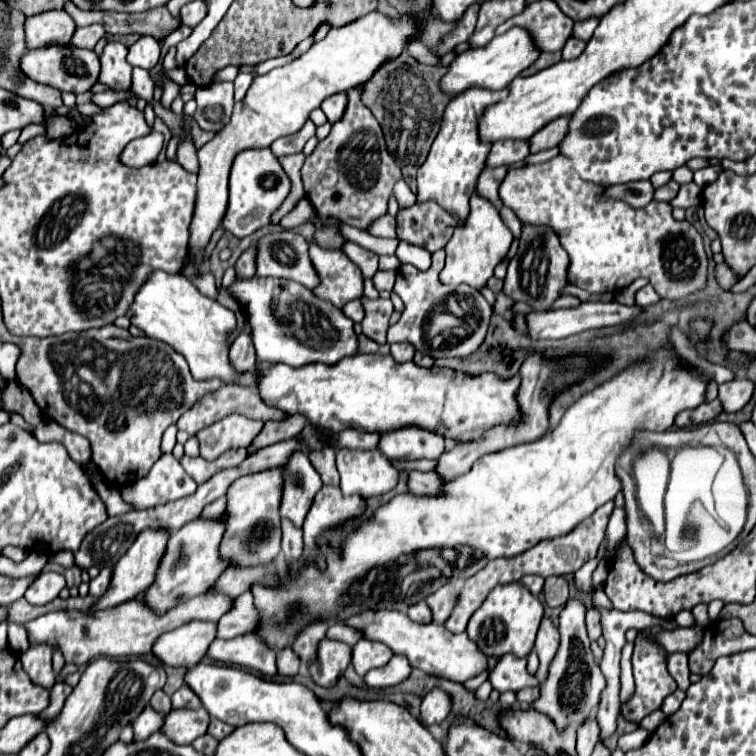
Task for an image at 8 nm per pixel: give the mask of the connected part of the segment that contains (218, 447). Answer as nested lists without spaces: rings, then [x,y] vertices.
[[[228,415],[196,435],[200,441],[200,455],[212,461],[230,447],[248,447],[254,437],[262,431],[262,427],[262,421],[252,421],[242,415]]]

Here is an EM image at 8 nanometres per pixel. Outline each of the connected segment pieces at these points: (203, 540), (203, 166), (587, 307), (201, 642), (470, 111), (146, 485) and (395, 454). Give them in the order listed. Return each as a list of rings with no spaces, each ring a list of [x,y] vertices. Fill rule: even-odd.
[[[220,513],[218,517],[210,517],[210,519],[194,519],[170,535],[166,543],[166,553],[160,559],[156,571],[156,579],[144,597],[154,611],[162,613],[170,609],[174,603],[178,603],[180,595],[182,597],[198,595],[200,591],[206,591],[216,583],[216,579],[228,565],[226,559],[220,557],[220,541],[226,529],[224,521],[226,521],[226,513]]]
[[[372,11],[352,21],[350,25],[330,29],[322,41],[318,41],[314,47],[310,47],[310,51],[306,51],[292,63],[276,67],[266,75],[254,77],[246,97],[234,105],[230,123],[198,151],[198,199],[190,229],[192,257],[188,257],[186,263],[202,263],[204,249],[216,227],[222,223],[228,199],[226,179],[230,175],[230,163],[234,161],[234,155],[238,155],[238,151],[270,147],[274,139],[296,133],[306,123],[310,111],[320,107],[326,97],[366,83],[386,61],[394,61],[396,57],[400,57],[406,45],[422,35],[422,29],[424,21],[414,15],[390,17],[386,13]]]
[[[616,301],[610,303],[580,303],[578,307],[572,309],[556,309],[556,311],[534,311],[528,317],[528,325],[530,325],[530,337],[532,339],[562,339],[562,337],[570,337],[574,333],[582,333],[588,329],[600,329],[600,327],[608,327],[608,325],[620,325],[628,319],[632,319],[636,313],[640,311],[640,307],[632,305],[620,305]]]
[[[194,619],[174,631],[164,633],[154,643],[152,651],[166,665],[190,669],[206,657],[208,647],[214,639],[216,639],[216,621]]]
[[[470,87],[458,95],[454,95],[444,109],[444,117],[440,123],[440,131],[432,143],[426,163],[418,169],[418,201],[436,201],[448,213],[464,219],[470,211],[468,201],[476,189],[476,179],[486,165],[486,157],[490,153],[490,143],[480,141],[478,137],[478,121],[484,109],[492,103],[506,99],[508,87],[500,91],[490,91],[482,87]]]
[[[175,423],[165,430],[161,441],[162,459],[158,459],[158,463],[154,463],[154,467],[150,469],[150,473],[146,477],[120,487],[123,500],[131,504],[136,511],[156,507],[162,503],[170,503],[170,501],[176,501],[180,497],[188,497],[188,495],[196,493],[196,481],[182,469],[178,459],[172,455],[173,448],[177,443],[177,431]]]
[[[402,427],[398,431],[386,431],[378,439],[378,449],[388,459],[438,459],[444,453],[442,435],[418,427]]]

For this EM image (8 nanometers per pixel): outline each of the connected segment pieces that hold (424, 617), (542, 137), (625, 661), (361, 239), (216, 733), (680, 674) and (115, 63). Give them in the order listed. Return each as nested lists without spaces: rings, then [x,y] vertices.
[[[418,601],[416,605],[410,605],[408,607],[408,617],[414,623],[430,623],[432,621],[432,613],[430,613],[430,607],[426,605],[426,601]]]
[[[560,117],[560,119],[554,119],[552,123],[548,123],[546,127],[542,127],[542,131],[538,131],[530,139],[530,153],[538,153],[542,149],[558,147],[566,137],[568,121],[570,121],[570,117]]]
[[[626,643],[620,659],[620,703],[624,705],[634,693],[634,677],[632,677],[632,643]]]
[[[338,223],[338,233],[340,233],[344,239],[348,239],[348,241],[358,243],[360,247],[364,247],[364,249],[368,249],[368,251],[374,251],[376,255],[394,255],[396,247],[398,247],[398,241],[396,241],[396,239],[372,237],[372,235],[368,235],[366,231],[354,229],[354,227],[344,225],[344,223]]]
[[[212,717],[210,727],[208,727],[208,733],[210,733],[212,737],[216,737],[216,739],[224,739],[224,737],[228,737],[232,731],[234,731],[234,727],[230,727],[230,725],[226,725],[226,723],[218,723],[218,719]]]
[[[666,653],[666,667],[668,673],[678,683],[678,689],[686,691],[690,685],[690,669],[688,669],[688,655],[686,653]]]
[[[108,43],[100,61],[102,71],[98,81],[114,91],[128,91],[132,85],[132,67],[126,61],[128,47],[122,43]]]

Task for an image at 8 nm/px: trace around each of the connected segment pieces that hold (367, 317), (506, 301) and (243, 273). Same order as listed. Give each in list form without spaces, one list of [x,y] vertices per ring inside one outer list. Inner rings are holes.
[[[362,297],[362,307],[364,307],[364,319],[362,319],[362,333],[384,345],[386,343],[386,331],[388,331],[388,319],[394,311],[390,299],[368,299]]]
[[[501,290],[496,294],[496,301],[493,306],[493,312],[499,315],[505,315],[511,305],[513,305],[513,301]]]
[[[252,245],[252,247],[248,247],[242,255],[240,255],[240,259],[236,261],[236,275],[238,277],[252,277],[254,273],[256,273],[256,255],[254,253],[258,253],[258,247],[256,245]]]

